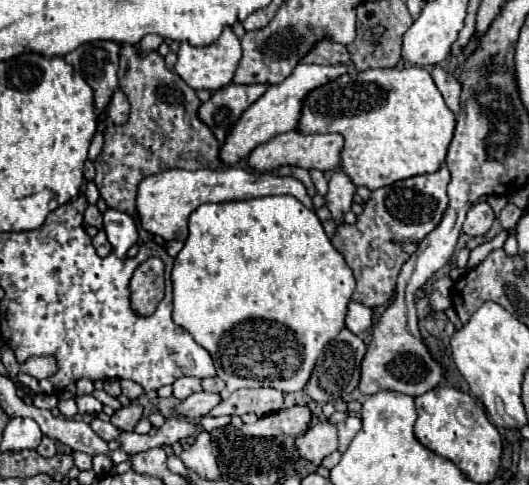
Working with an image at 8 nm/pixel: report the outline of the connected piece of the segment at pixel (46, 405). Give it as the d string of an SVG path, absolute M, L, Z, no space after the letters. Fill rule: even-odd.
M38 394L33 398L33 405L37 408L51 410L57 407L58 401L56 394L51 394L50 396L48 394L42 394L42 396Z

